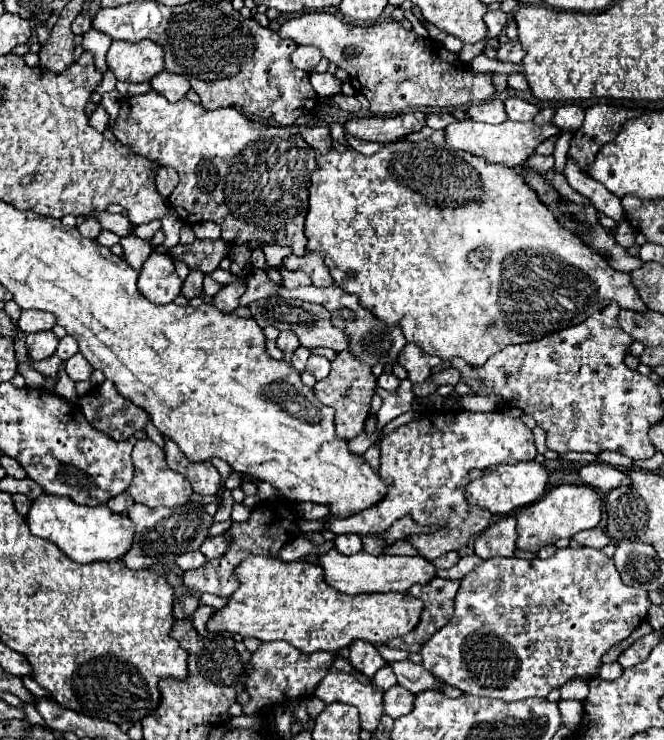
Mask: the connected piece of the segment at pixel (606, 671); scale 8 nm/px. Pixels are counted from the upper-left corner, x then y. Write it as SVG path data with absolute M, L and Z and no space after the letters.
M613 661L613 663L605 663L605 665L601 667L599 677L601 677L601 679L617 679L621 673L623 673L623 667L621 667L617 661Z

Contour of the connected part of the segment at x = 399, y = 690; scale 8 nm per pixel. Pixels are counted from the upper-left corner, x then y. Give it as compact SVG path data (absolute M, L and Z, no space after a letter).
M395 685L389 691L385 691L385 713L393 719L399 719L401 715L413 711L413 701L415 695L407 693L407 689L403 689L401 685Z

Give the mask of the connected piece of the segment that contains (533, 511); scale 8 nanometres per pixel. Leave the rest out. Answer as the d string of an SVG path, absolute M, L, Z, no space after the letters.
M559 485L543 495L537 503L519 509L517 517L517 547L537 553L545 545L553 545L557 539L571 539L583 529L593 529L601 521L601 497L587 485Z

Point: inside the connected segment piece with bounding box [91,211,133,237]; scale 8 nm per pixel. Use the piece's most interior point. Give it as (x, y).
(118, 224)

